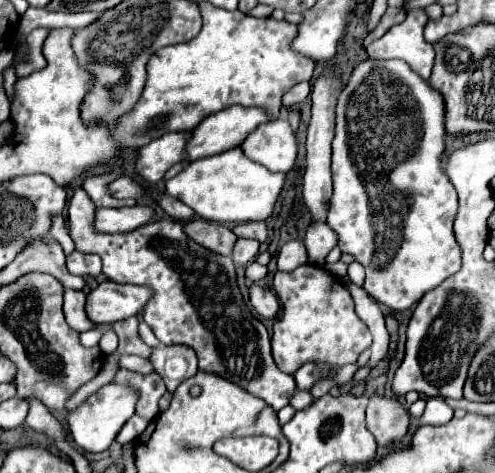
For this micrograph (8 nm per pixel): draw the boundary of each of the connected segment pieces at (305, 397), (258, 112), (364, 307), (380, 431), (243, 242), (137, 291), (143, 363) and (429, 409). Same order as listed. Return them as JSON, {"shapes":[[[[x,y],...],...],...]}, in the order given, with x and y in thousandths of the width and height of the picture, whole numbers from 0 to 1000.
{"shapes":[[[[600,827],[592,839],[588,839],[588,860],[592,865],[616,865],[620,856],[628,856],[632,852],[632,839],[628,839],[628,831],[624,827]]],[[[471,222],[471,226],[459,226],[451,235],[438,235],[422,247],[414,247],[386,281],[378,307],[374,307],[374,340],[386,345],[394,336],[410,336],[410,332],[422,332],[422,328],[438,328],[446,319],[459,319],[459,315],[471,315],[471,311],[483,311],[491,302],[491,294],[523,264],[523,260],[535,260],[535,256],[547,256],[547,247],[531,235],[531,230],[495,230],[487,222]]],[[[693,586],[693,603],[697,611],[709,619],[713,636],[717,636],[717,662],[725,666],[725,674],[733,674],[754,708],[754,734],[749,734],[749,759],[745,759],[745,776],[762,776],[766,763],[774,763],[782,755],[782,729],[786,729],[786,700],[778,691],[778,666],[774,653],[737,619],[737,611],[713,603],[701,586]]],[[[749,835],[741,856],[741,907],[770,945],[810,932],[826,911],[826,869],[806,844]]],[[[479,505],[471,526],[471,552],[475,560],[499,560],[507,556],[523,535],[523,514],[511,505]]],[[[208,594],[176,624],[172,658],[188,683],[232,683],[277,666],[301,628],[305,615],[297,607]]],[[[240,751],[236,755],[236,767],[240,776],[253,776],[253,780],[265,780],[265,784],[281,784],[281,789],[305,789],[309,776],[297,759],[285,759],[285,755],[253,755],[253,751]]],[[[863,844],[855,877],[842,886],[842,899],[899,899],[915,882],[915,865],[891,844]]]]}

